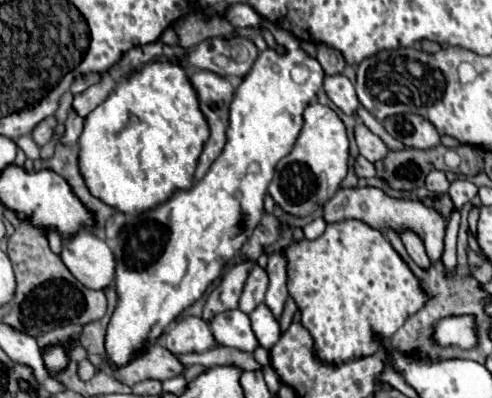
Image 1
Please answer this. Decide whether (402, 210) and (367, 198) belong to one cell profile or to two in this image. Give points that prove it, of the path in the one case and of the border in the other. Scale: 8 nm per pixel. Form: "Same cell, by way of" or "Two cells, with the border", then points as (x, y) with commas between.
Same cell, by way of (385, 205)

